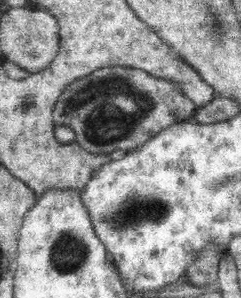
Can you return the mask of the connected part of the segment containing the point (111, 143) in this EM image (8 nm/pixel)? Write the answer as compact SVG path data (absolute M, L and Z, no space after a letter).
M105 67L75 80L63 90L53 108L53 121L75 131L75 144L81 145L88 153L109 155L114 150L133 150L151 140L158 132L172 124L190 120L197 108L183 93L177 81L151 76L141 69L129 67Z

